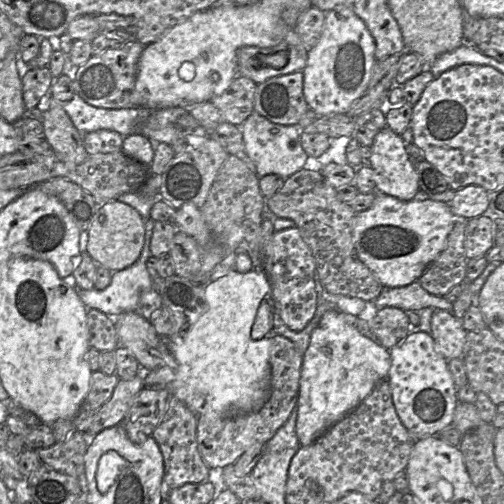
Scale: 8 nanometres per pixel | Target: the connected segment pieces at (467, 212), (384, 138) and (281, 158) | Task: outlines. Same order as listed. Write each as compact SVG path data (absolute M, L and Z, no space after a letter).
M468 185L460 190L455 191L452 200L447 203L451 212L457 219L472 219L483 215L489 206L489 192L478 185Z
M386 126L377 133L370 149L370 167L373 170L376 191L402 201L413 200L419 191L418 174L409 162L401 136Z
M253 111L241 126L245 145L246 160L259 177L275 174L288 178L304 168L309 156L300 143L301 131L297 125L281 125L270 122L257 112Z

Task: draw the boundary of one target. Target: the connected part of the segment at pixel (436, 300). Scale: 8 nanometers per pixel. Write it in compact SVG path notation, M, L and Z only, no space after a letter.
M419 281L404 287L384 287L380 295L373 301L375 308L399 308L405 312L418 312L423 308L434 308L453 313L453 305L443 296L435 296L425 291Z

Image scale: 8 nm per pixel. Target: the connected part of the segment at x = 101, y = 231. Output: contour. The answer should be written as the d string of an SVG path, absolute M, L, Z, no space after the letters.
M112 200L97 207L87 230L86 252L98 265L111 272L130 267L139 258L144 246L144 219L133 207Z

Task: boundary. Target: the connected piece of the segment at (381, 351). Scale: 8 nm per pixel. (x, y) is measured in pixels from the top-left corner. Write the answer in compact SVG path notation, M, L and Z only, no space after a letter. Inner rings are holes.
M336 308L329 309L311 334L310 344L303 355L297 401L296 434L301 446L311 445L332 425L350 414L388 376L391 366L389 350L362 335L354 326L353 318L357 317Z

